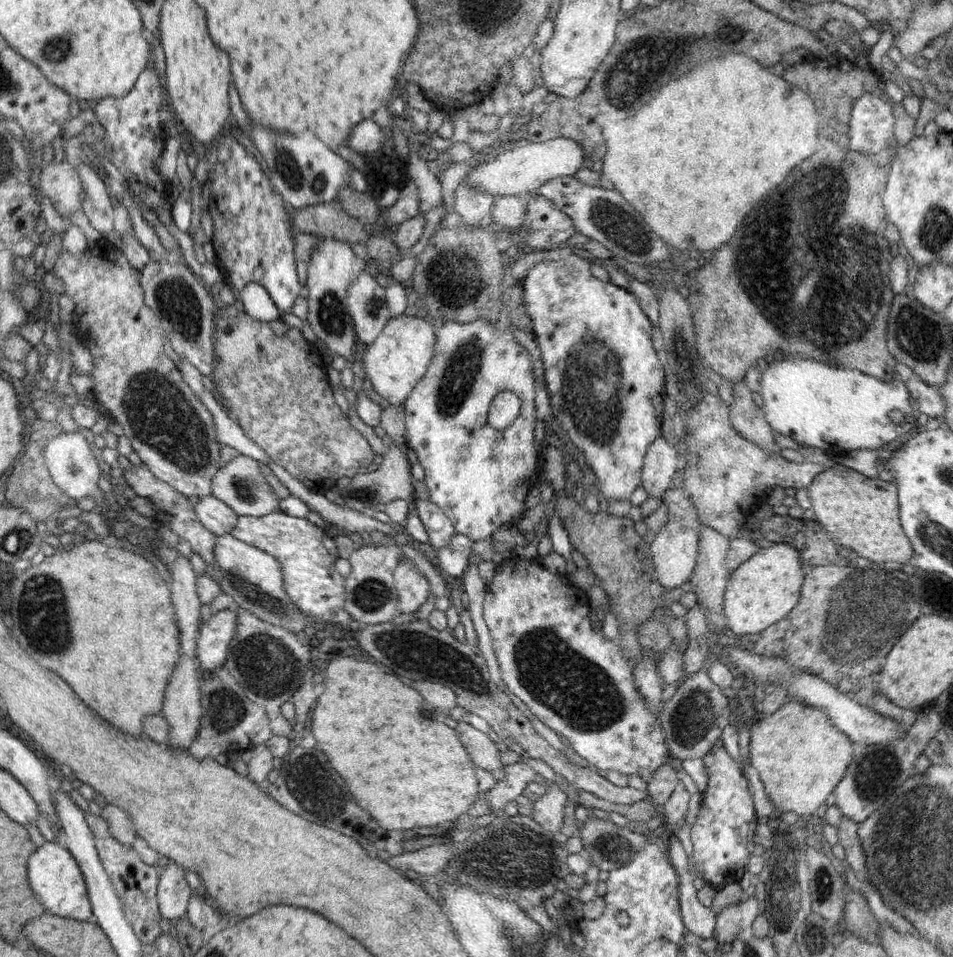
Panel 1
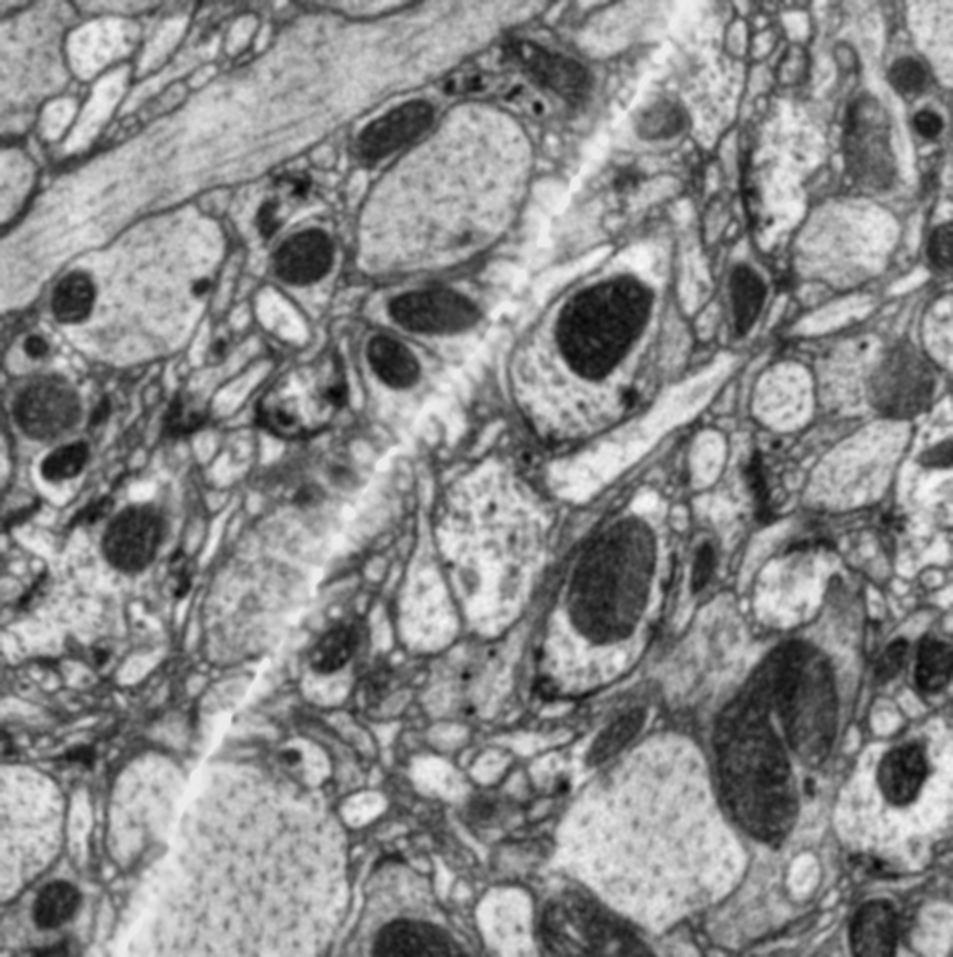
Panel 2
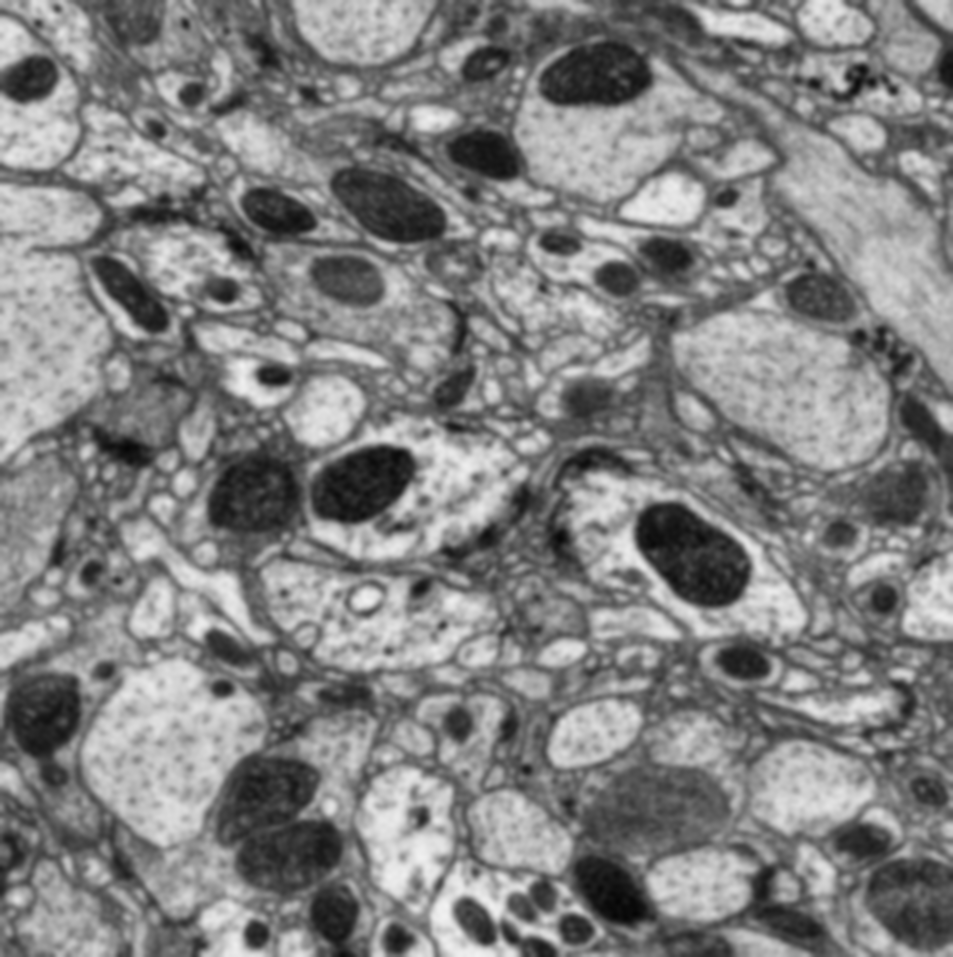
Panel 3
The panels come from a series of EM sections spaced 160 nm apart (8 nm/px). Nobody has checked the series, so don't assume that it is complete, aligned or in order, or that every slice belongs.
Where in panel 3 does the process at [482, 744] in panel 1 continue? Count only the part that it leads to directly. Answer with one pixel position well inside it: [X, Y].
[749, 454]

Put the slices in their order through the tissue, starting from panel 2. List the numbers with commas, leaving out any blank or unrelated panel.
2, 1, 3

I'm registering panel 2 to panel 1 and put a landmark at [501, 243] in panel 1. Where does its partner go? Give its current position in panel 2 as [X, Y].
[485, 730]

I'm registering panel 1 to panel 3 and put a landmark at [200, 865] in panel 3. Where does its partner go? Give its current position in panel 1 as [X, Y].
[849, 157]

